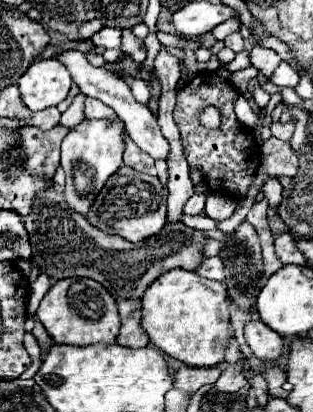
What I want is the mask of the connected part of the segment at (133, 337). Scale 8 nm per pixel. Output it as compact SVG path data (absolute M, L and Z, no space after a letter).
M50 187L42 195L34 199L32 211L24 217L26 231L30 235L32 245L32 261L38 265L52 279L66 279L66 277L90 277L102 283L118 303L122 327L118 335L118 343L124 347L146 347L148 335L140 327L140 297L144 289L168 269L184 267L194 271L200 261L204 261L204 243L206 233L200 229L190 229L184 223L170 223L158 235L148 237L144 241L132 243L124 241L124 237L108 235L94 225L80 213L68 207L64 201L62 191Z

